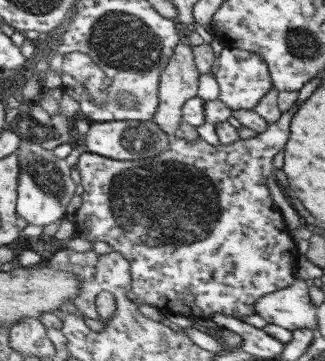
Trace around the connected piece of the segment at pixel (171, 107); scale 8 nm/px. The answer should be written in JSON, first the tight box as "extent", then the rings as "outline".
{"extent":[154,41,201,137],"outline":[[[181,41],[174,50],[174,56],[162,72],[160,80],[159,99],[160,106],[154,117],[154,122],[171,137],[179,136],[183,125],[183,106],[187,100],[198,97],[198,90],[201,82],[201,71],[196,65],[194,49],[188,41]]]}

